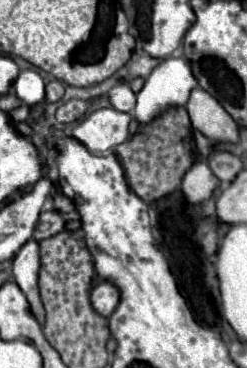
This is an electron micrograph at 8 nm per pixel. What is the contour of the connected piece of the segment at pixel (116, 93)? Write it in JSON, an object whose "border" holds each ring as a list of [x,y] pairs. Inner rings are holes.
{"border":[[[121,83],[109,91],[109,101],[119,111],[133,111],[135,107],[135,93],[127,83]]]}

